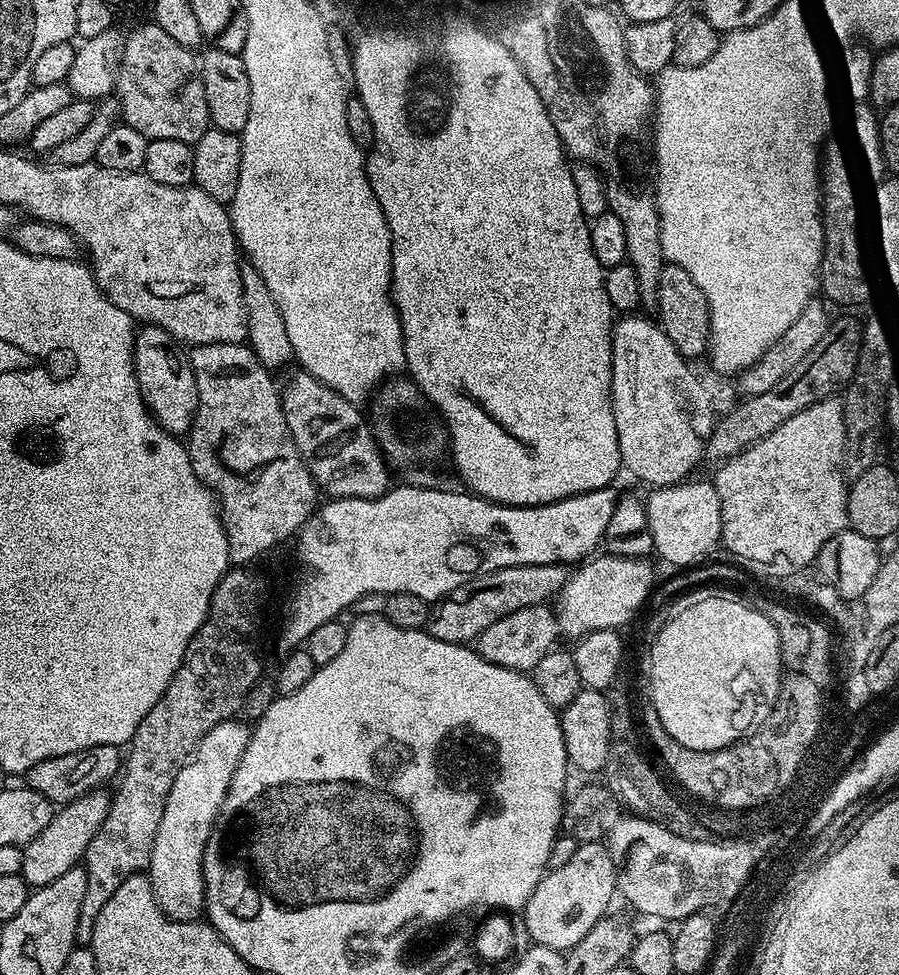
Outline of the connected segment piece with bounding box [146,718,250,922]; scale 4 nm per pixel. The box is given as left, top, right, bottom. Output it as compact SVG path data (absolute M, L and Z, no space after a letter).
M233 718L231 720L223 720L218 722L218 726L214 726L214 730L210 730L210 734L206 734L202 738L202 742L198 742L198 746L193 750L188 761L182 766L182 770L178 770L178 778L174 778L174 786L170 786L170 794L166 798L166 810L162 810L162 822L158 822L158 834L154 834L154 850L150 854L150 862L146 869L146 875L149 882L152 883L152 893L158 902L158 906L162 909L171 920L178 922L190 922L191 920L200 920L205 915L204 910L204 847L212 833L212 827L216 825L216 816L220 812L222 802L228 793L230 782L234 778L234 770L238 766L238 762L242 758L242 754L248 745L250 728L243 719Z

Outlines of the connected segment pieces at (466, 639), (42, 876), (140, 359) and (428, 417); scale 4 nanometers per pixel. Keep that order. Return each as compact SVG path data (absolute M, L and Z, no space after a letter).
M563 564L503 567L502 570L478 574L470 583L449 592L431 609L426 630L442 642L467 645L506 614L549 601L559 593L569 575L569 567Z
M107 791L87 792L59 810L53 811L50 822L36 840L24 845L22 854L22 870L20 875L28 883L29 889L35 890L54 882L54 878L62 878L66 870L77 867L84 859L86 846L90 846L90 838L102 826L108 813L110 796Z
M144 324L141 329L132 341L132 368L136 372L144 404L167 432L187 433L198 406L198 386L189 357L179 352L178 342L166 330L153 324Z
M389 378L377 387L374 395L371 397L372 416L370 412L370 427L372 436L376 440L376 445L384 453L384 459L389 465L400 468L412 468L415 464L432 464L435 460L445 459L446 449L449 447L448 433L437 413L431 404L420 394L419 388L410 378L396 380Z

